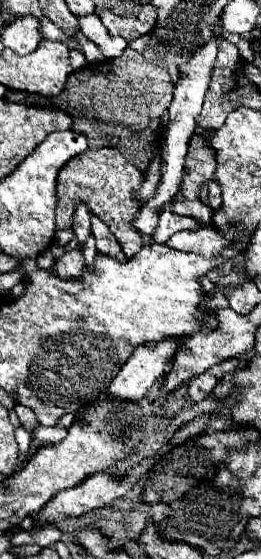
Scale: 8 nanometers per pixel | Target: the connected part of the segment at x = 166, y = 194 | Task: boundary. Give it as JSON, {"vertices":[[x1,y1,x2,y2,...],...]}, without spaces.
{"vertices":[[213,34,201,48,197,48,193,52,193,56,187,62,183,62,179,66,179,80,177,80,177,86,175,86,175,92,173,92,173,100,171,100,171,106,169,106,169,112,167,112,167,124,165,124,165,130,163,130,165,142,163,142,163,152,161,152,161,180,159,180,155,196,149,198,139,208,137,216,133,218,133,226,139,234,153,234,155,232,157,222,159,222,159,214,161,214,161,206,167,204,181,188,181,176,183,176,183,168,185,168,187,148,189,148,191,138,195,136,193,132,197,130,195,118,201,114,203,98,205,98,207,88,209,88,213,64,215,64,215,58,217,58,217,48,219,48,217,38,219,38,219,34]]}

